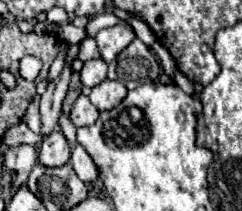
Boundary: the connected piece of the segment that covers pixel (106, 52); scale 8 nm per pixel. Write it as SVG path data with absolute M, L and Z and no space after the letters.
M116 25L116 27L108 27L108 29L102 29L96 33L96 43L98 43L98 49L100 49L100 57L110 63L116 59L116 55L128 47L128 43L132 43L134 39L134 31L130 31L128 27L122 27L122 25Z

